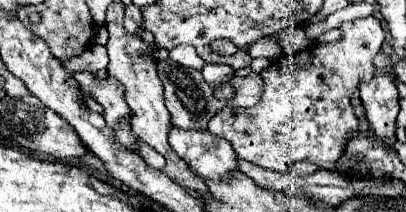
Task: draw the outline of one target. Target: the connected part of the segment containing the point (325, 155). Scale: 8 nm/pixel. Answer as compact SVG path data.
M374 16L360 18L354 22L344 22L340 30L342 30L342 40L332 44L308 46L300 54L284 56L266 70L262 70L260 78L264 80L264 94L260 102L250 108L226 106L218 110L216 116L208 122L208 130L216 136L226 138L234 146L238 158L274 172L286 174L290 172L290 166L298 160L308 160L324 168L336 166L336 160L344 152L344 144L348 142L348 136L356 132L358 126L358 120L352 114L354 110L350 104L350 92L358 88L360 80L370 78L368 74L372 74L374 70L372 58L380 52L380 46L384 42L384 30Z

